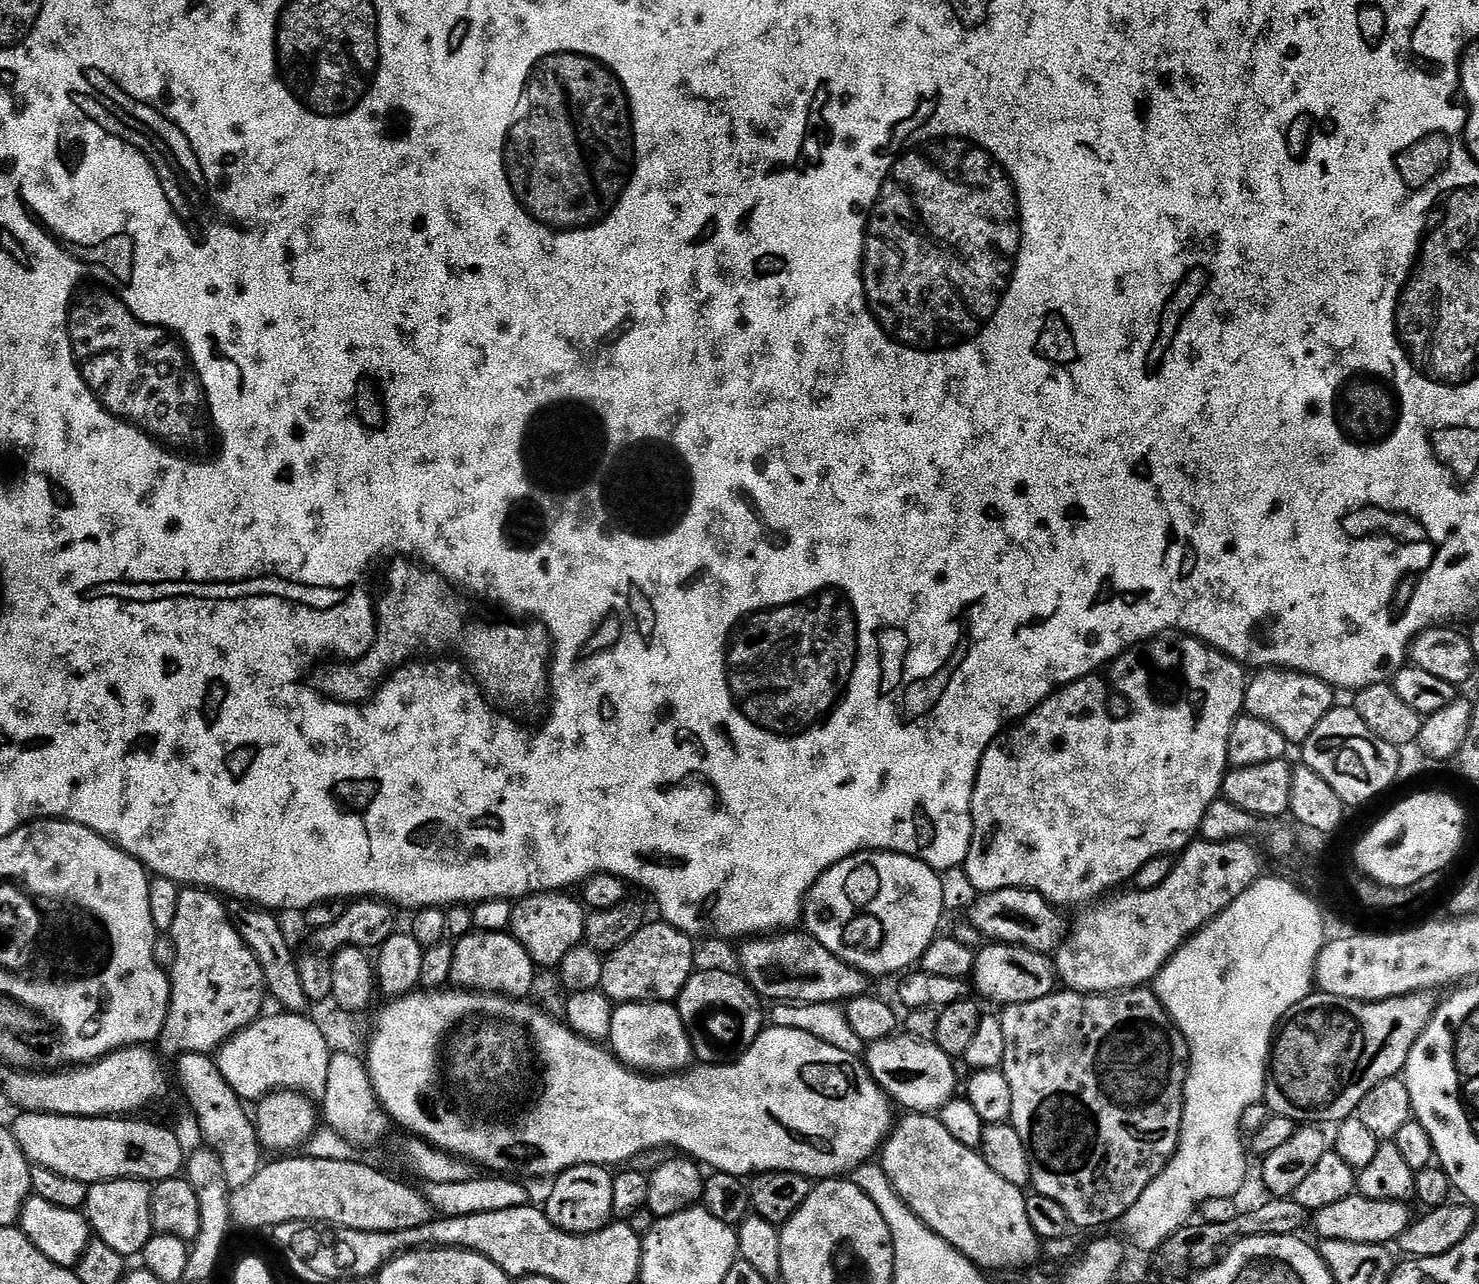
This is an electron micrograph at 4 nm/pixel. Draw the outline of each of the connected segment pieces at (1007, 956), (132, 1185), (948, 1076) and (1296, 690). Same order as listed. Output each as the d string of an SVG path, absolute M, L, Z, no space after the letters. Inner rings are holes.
M992 942L989 948L975 953L971 983L975 991L985 1001L1004 1000L1003 1002L1019 1002L1021 1000L1037 1000L1043 996L1051 996L1058 988L1056 965L1047 955L1036 952L1024 944L1013 942Z
M113 1178L91 1185L86 1201L86 1215L91 1231L100 1235L99 1243L103 1247L113 1248L122 1258L139 1257L154 1232L153 1199L153 1185L144 1178Z
M895 1032L882 1040L873 1040L867 1045L866 1067L877 1081L888 1080L891 1095L905 1104L912 1112L936 1114L956 1095L958 1074L955 1059L942 1050L935 1039L922 1040L910 1034Z
M1268 666L1257 672L1260 673L1249 679L1248 688L1244 691L1244 712L1269 720L1290 742L1303 742L1334 707L1334 689L1322 678L1279 666Z

